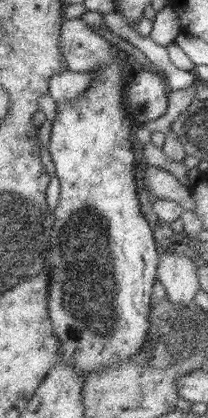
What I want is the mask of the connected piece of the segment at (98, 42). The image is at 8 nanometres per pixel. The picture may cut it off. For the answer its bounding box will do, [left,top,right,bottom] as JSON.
[60,17,123,73]

